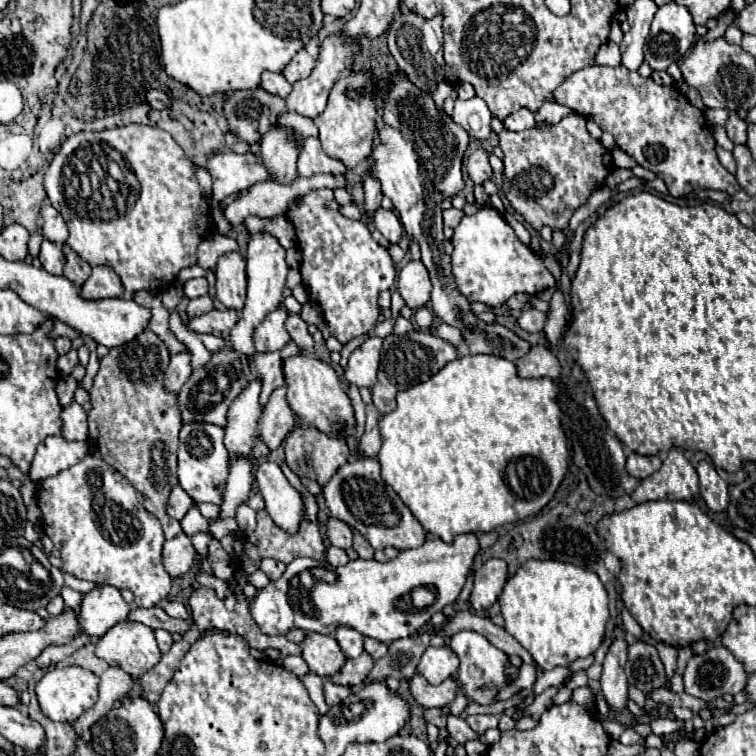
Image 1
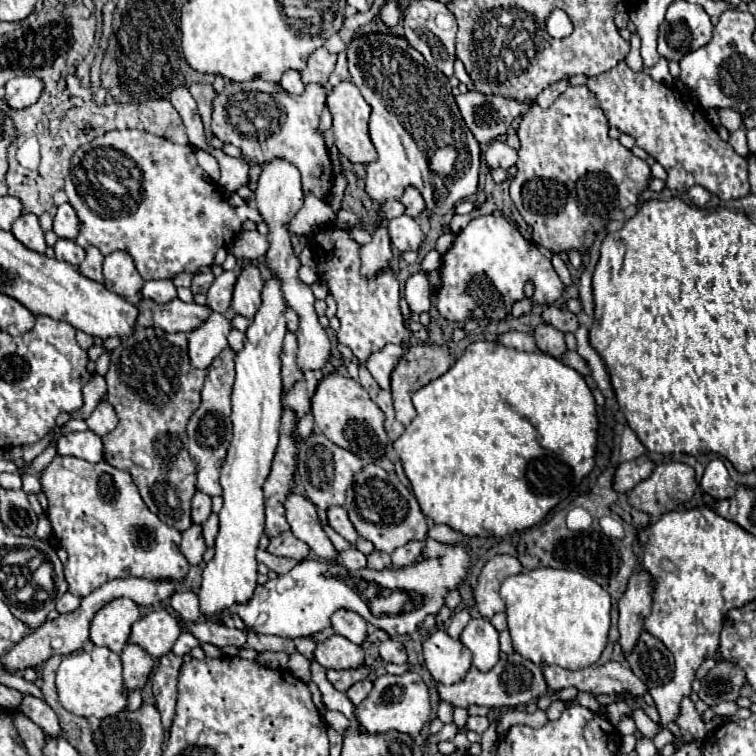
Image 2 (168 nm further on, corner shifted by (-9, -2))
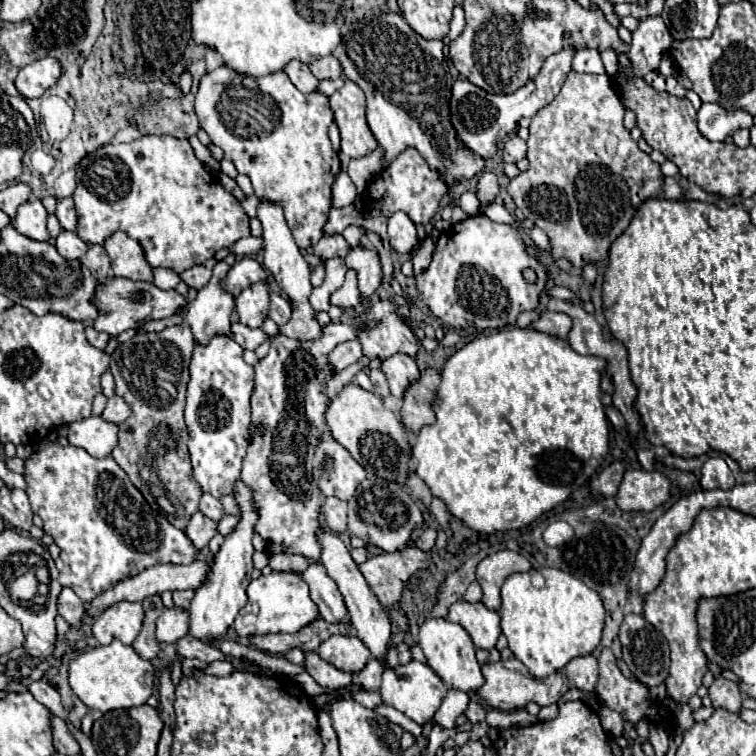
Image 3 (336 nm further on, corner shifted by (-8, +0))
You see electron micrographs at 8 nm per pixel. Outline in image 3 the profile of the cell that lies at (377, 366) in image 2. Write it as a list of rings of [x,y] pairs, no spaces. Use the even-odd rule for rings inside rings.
[[[393,355],[383,361],[381,369],[389,381],[391,395],[395,395],[395,397],[403,397],[407,387],[411,383],[419,381],[417,363],[409,355]]]

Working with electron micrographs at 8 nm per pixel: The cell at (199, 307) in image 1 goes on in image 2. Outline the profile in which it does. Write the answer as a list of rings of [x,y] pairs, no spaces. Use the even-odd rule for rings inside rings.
[[[224,271],[220,277],[216,277],[216,281],[208,291],[208,303],[206,303],[210,305],[212,311],[218,311],[222,315],[226,313],[226,309],[230,307],[236,277],[238,277],[238,271]]]

